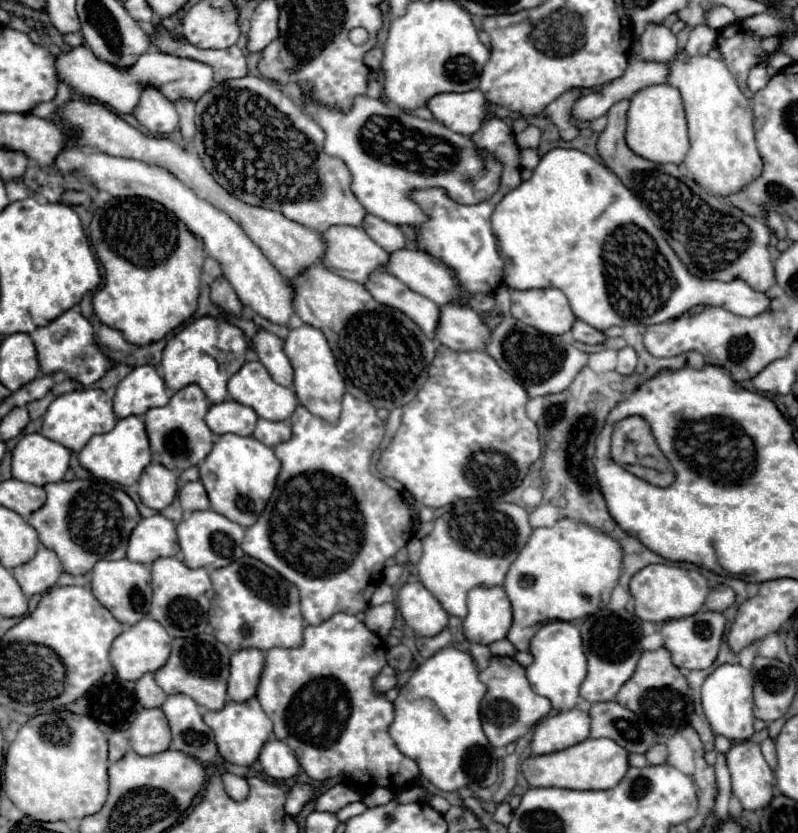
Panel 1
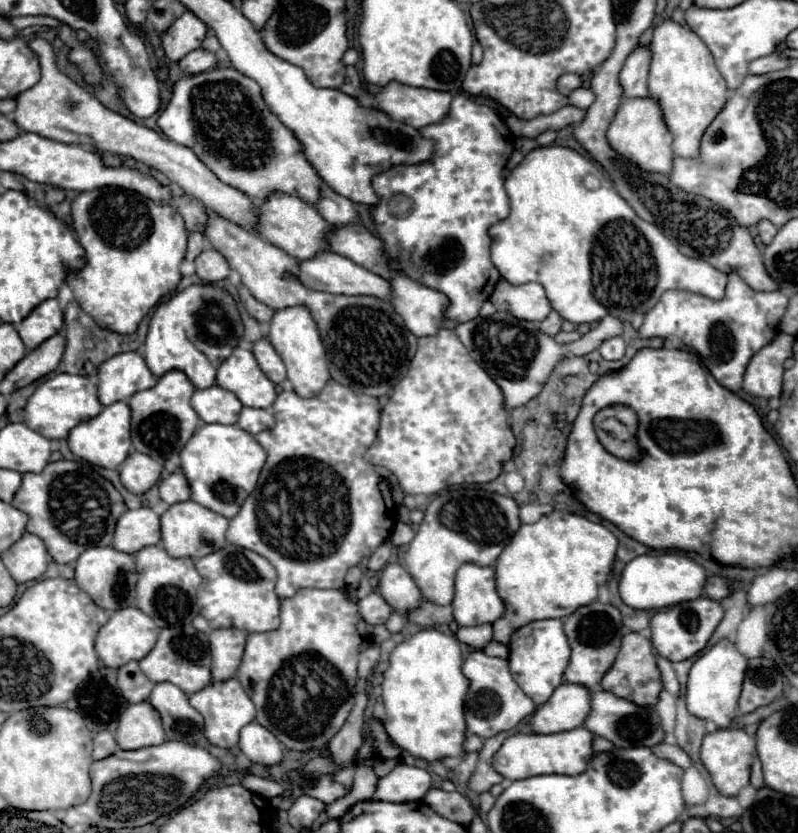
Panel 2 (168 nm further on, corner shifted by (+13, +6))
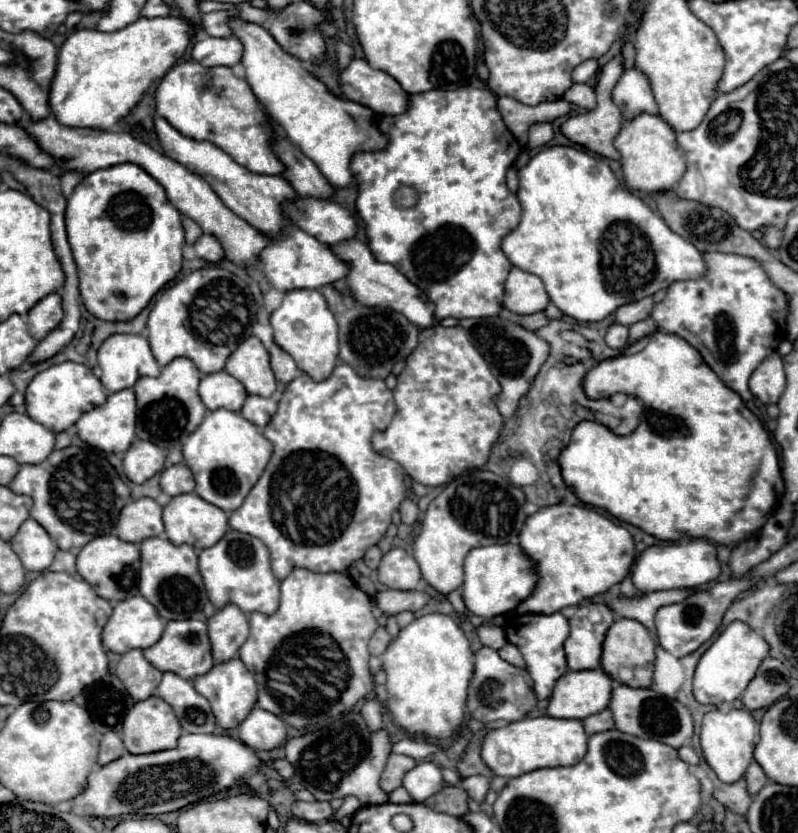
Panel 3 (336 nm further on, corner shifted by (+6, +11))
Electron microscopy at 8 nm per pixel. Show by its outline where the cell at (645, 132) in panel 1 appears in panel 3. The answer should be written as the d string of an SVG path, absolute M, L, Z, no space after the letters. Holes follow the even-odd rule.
M640 114L634 120L628 120L618 132L614 146L622 156L624 182L630 190L640 190L646 194L656 194L658 190L674 190L686 170L684 154L676 142L674 130L660 116Z

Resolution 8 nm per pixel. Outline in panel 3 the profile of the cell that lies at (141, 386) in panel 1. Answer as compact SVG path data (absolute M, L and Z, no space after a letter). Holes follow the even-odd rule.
M112 334L108 336L102 346L98 348L98 366L102 370L102 384L104 388L114 394L124 388L132 388L140 376L158 376L160 366L152 356L148 340L142 334Z

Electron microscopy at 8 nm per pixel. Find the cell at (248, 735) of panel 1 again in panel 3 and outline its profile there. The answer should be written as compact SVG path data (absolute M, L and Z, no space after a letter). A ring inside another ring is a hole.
M232 658L228 662L216 662L212 666L210 672L194 678L194 688L204 696L208 698L212 710L214 710L214 716L216 716L216 722L228 730L228 728L236 728L242 718L246 718L246 714L256 706L256 682L254 682L254 674L250 674L250 670L246 670L244 662L240 658Z

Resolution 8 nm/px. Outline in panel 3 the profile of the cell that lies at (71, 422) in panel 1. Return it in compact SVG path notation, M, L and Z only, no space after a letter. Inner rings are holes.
M62 362L54 364L42 372L38 372L26 388L26 410L30 418L42 422L54 434L70 428L86 410L100 406L106 402L106 390L102 382L92 374L90 368L78 362Z

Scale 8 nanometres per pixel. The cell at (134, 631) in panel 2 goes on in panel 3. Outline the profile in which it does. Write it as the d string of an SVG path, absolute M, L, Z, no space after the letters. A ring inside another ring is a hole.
M126 598L114 604L114 612L102 632L102 644L116 654L124 654L132 648L144 650L158 642L164 628L166 620L146 598Z

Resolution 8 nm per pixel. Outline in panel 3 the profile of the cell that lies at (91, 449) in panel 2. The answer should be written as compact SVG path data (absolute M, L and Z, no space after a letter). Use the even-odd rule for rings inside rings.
M130 388L114 392L108 396L108 400L102 406L96 406L94 410L88 410L86 414L82 414L82 418L78 418L76 428L78 428L78 436L104 452L126 452L130 442L134 440L134 424L136 424L136 398L134 392Z

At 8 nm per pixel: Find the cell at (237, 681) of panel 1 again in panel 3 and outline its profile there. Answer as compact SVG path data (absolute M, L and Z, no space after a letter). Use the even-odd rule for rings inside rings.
M234 604L216 610L208 620L208 636L214 662L226 662L236 656L242 642L248 638L248 616Z

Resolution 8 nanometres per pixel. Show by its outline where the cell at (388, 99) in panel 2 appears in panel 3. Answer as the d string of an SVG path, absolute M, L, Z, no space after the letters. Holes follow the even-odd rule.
M352 58L352 62L338 74L338 82L340 82L342 94L348 100L368 106L376 114L402 114L408 110L408 94L400 88L400 84L390 74L386 74L382 70L374 70L362 58Z

